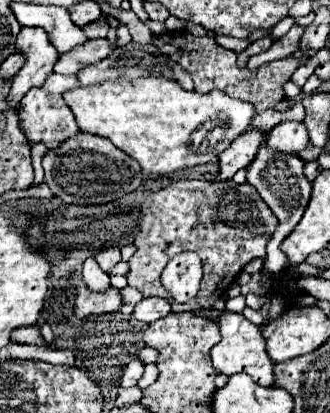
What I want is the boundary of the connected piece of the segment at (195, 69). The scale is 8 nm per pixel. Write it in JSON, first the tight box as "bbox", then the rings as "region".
{"bbox":[152,31,300,113],"region":[[[177,31],[175,33],[163,32],[161,34],[153,34],[152,43],[158,48],[160,53],[168,55],[182,69],[186,69],[194,81],[194,87],[198,93],[206,93],[206,91],[224,91],[230,97],[242,99],[246,103],[252,103],[256,113],[262,113],[266,109],[270,109],[272,105],[276,105],[278,101],[284,99],[284,83],[290,81],[292,73],[300,67],[300,61],[294,55],[288,55],[280,61],[270,61],[264,63],[256,69],[238,69],[236,65],[236,53],[228,51],[220,45],[216,45],[216,41],[212,37],[194,37],[188,31]]]}

